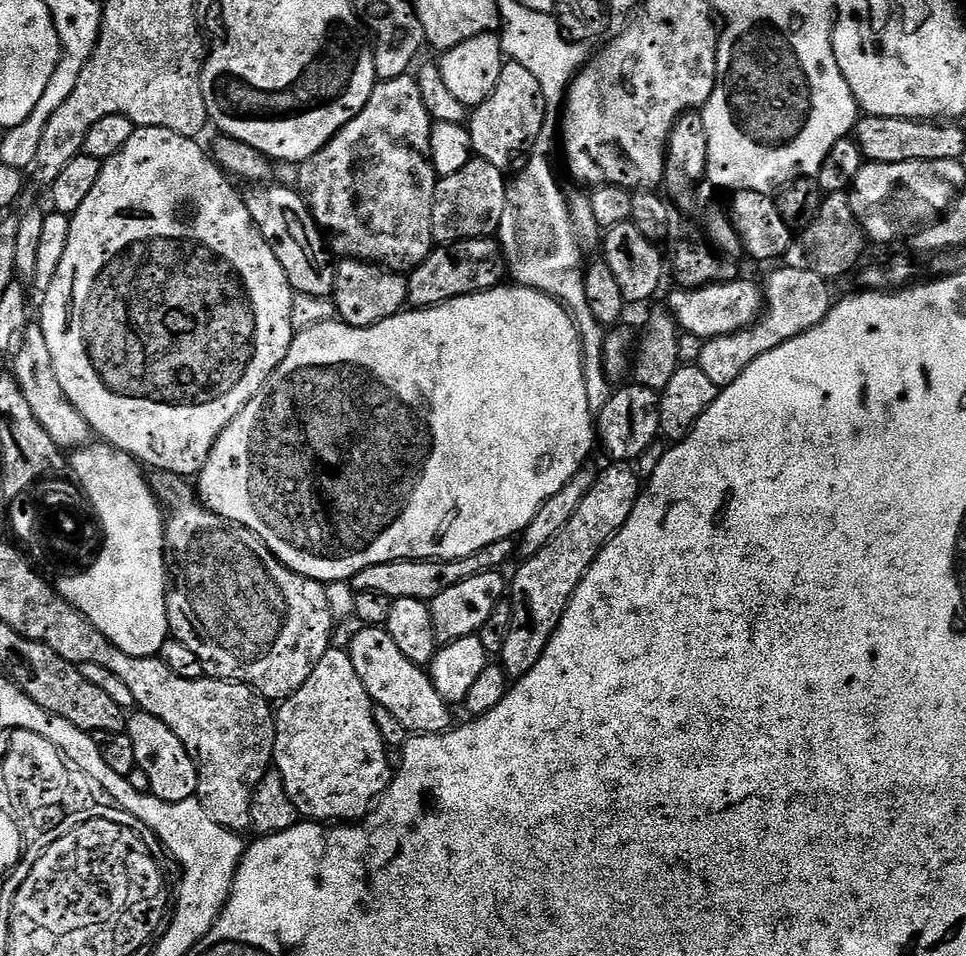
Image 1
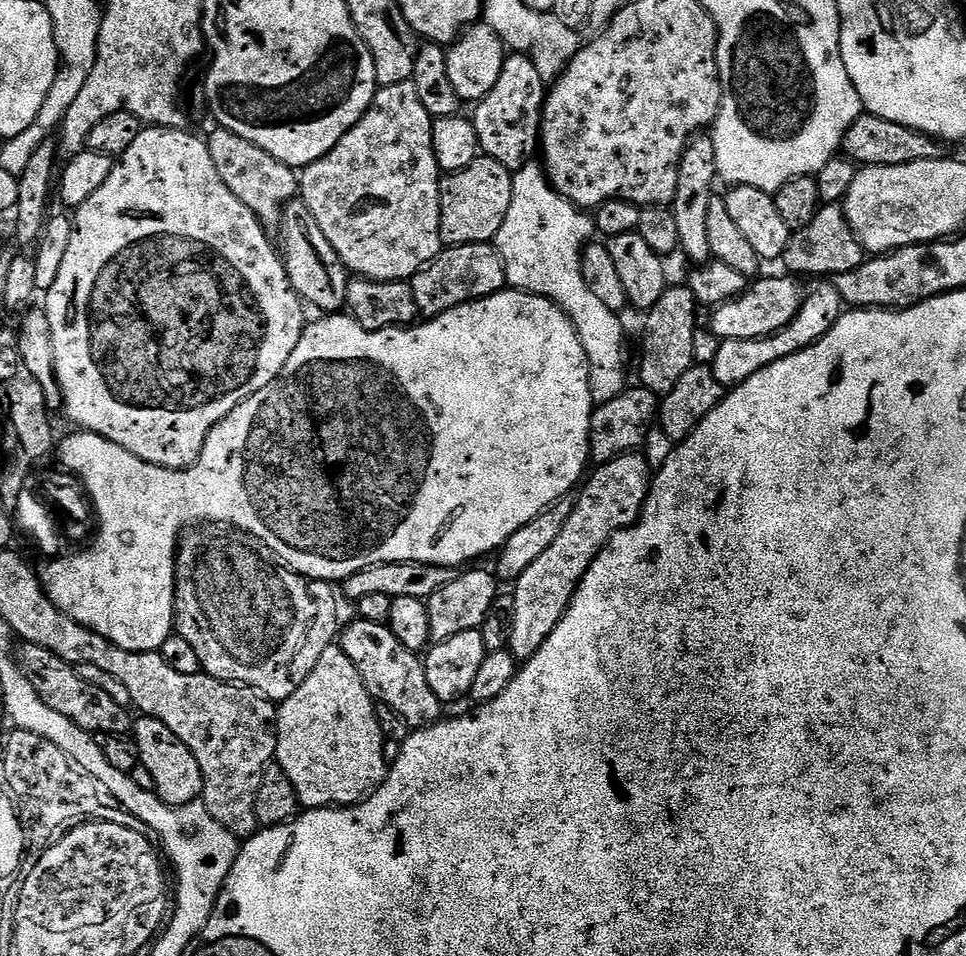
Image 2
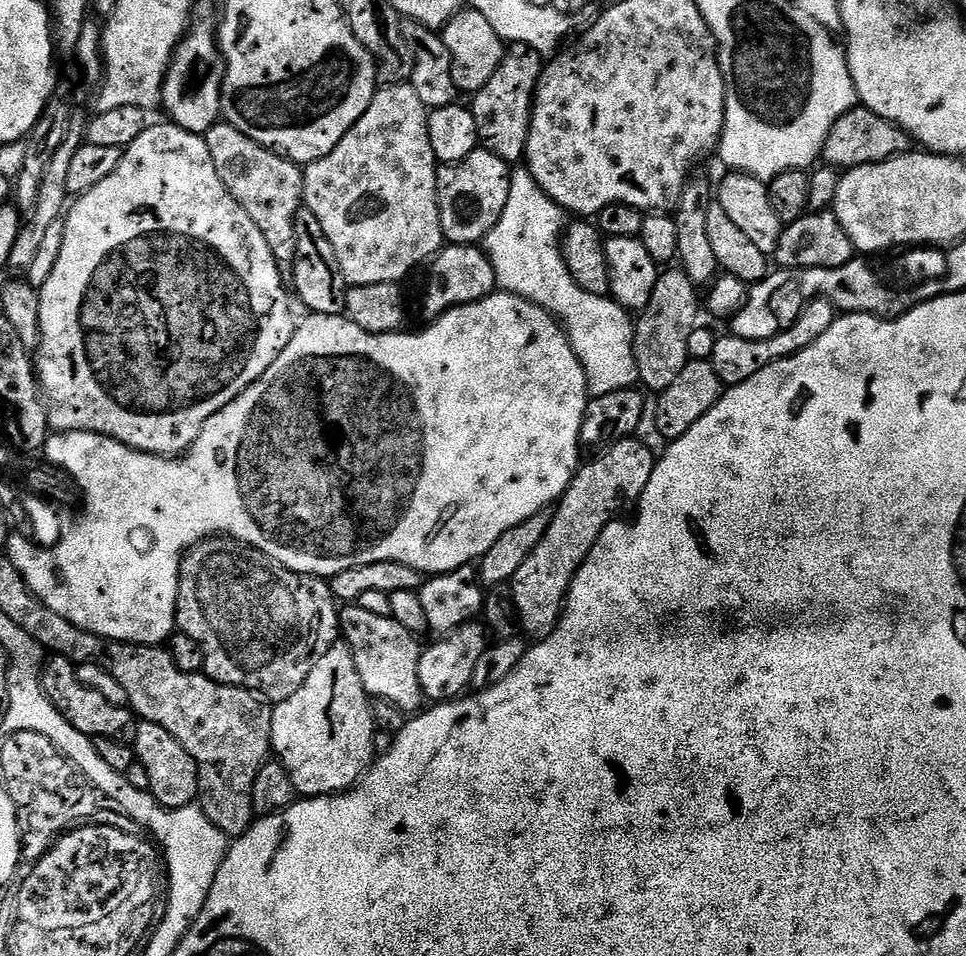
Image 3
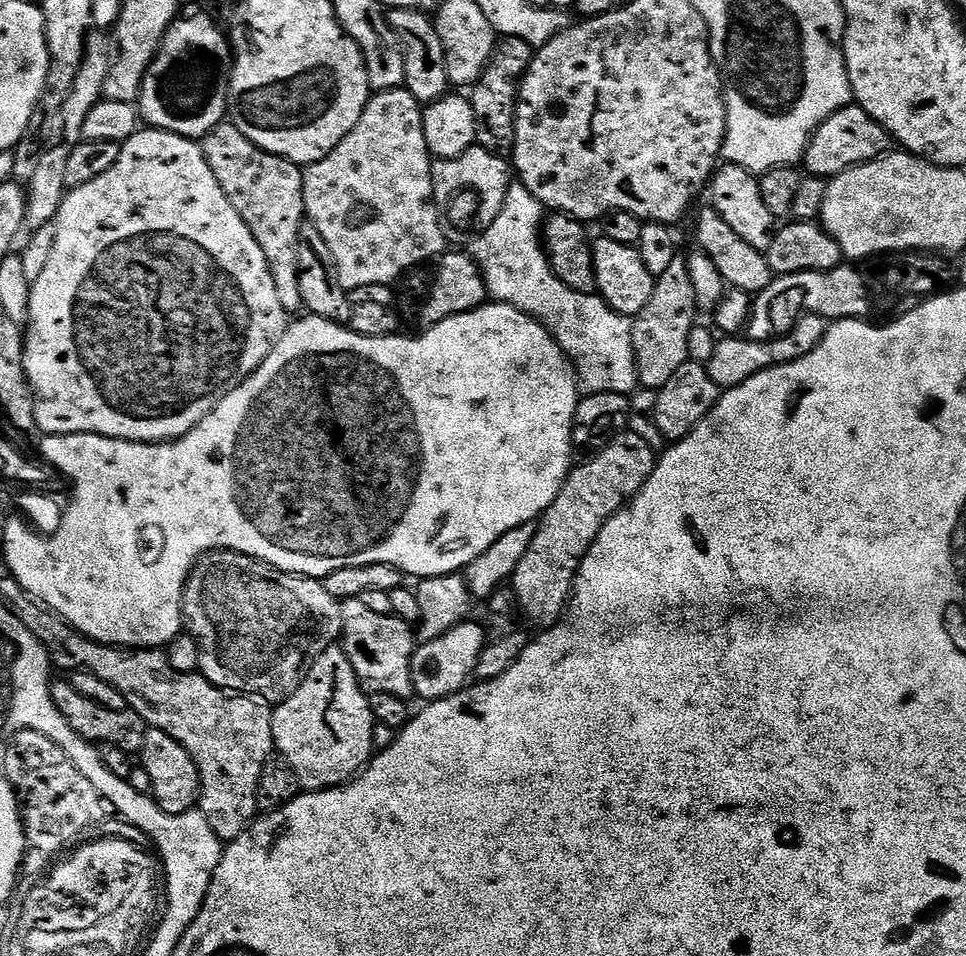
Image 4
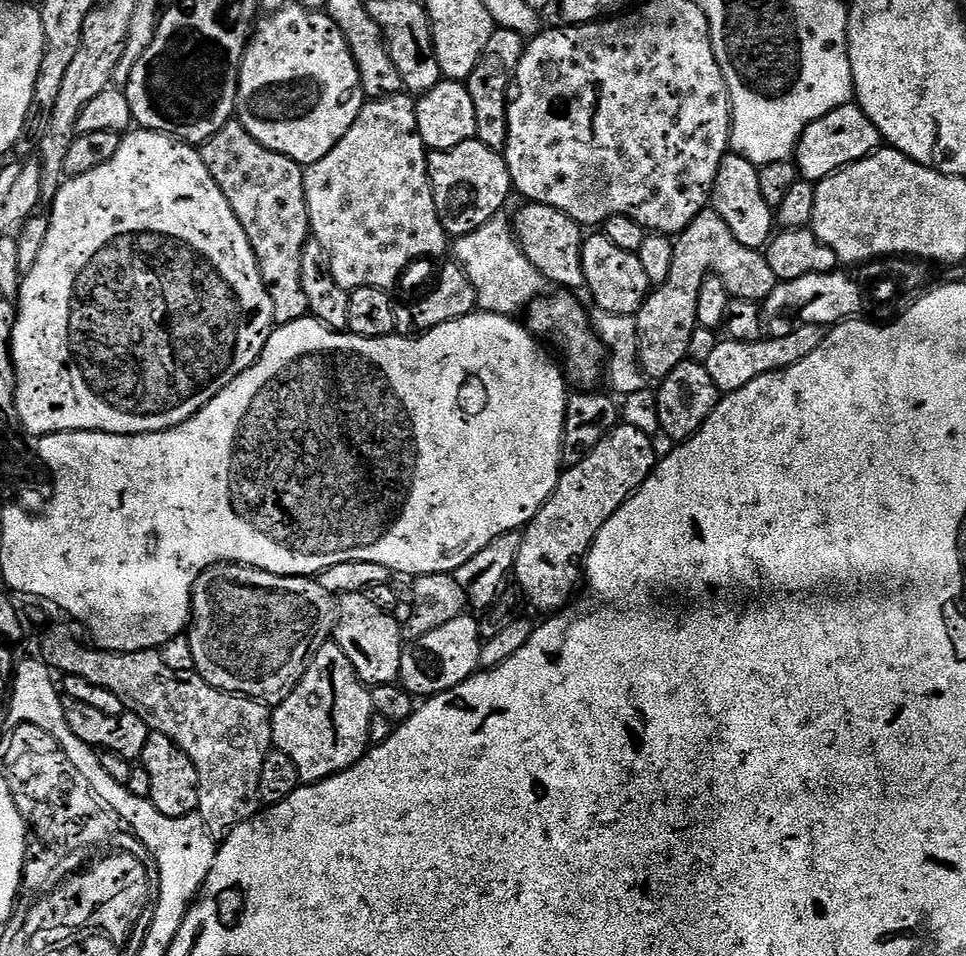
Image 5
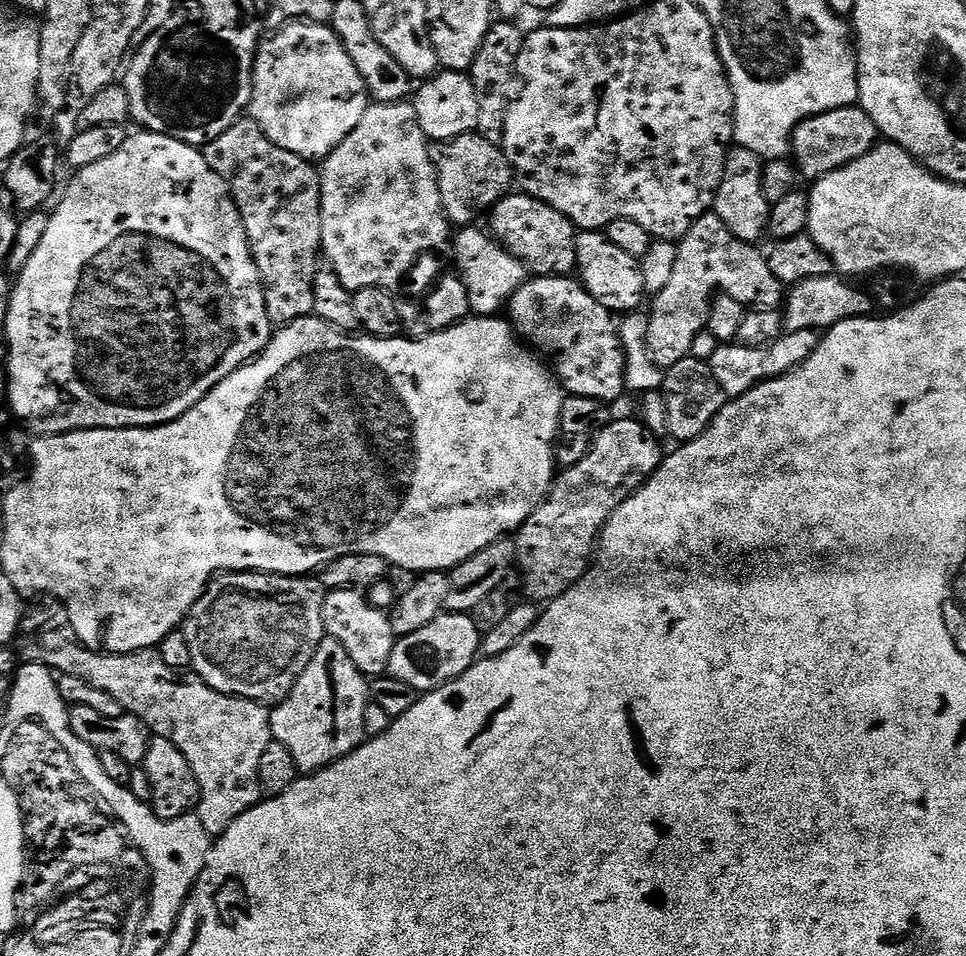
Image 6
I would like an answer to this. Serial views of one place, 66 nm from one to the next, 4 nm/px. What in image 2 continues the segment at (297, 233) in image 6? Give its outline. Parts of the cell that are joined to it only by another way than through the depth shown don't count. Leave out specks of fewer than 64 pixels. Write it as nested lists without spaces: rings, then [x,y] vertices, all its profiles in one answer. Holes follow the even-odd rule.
[[[216,126],[213,132],[206,136],[210,150],[210,158],[214,158],[214,166],[218,170],[218,178],[230,186],[230,194],[241,200],[265,226],[279,225],[280,215],[285,206],[298,196],[298,176],[289,164],[278,162],[262,146],[254,146],[254,142],[246,142],[238,134]]]

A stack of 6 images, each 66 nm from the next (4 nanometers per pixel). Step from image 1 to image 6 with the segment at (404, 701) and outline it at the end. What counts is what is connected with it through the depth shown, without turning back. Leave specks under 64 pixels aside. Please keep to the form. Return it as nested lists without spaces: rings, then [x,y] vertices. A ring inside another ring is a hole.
[[[334,588],[324,597],[324,630],[331,639],[346,646],[346,654],[366,678],[387,673],[390,654],[398,637],[392,629],[392,616],[368,601],[363,591],[354,588]]]

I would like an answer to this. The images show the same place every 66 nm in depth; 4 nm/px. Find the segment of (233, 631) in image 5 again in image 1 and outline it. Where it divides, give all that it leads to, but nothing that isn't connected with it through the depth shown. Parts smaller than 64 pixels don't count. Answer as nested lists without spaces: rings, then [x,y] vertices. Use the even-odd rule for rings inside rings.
[[[153,471],[150,476],[152,491],[166,505],[166,523],[164,525],[164,563],[168,569],[170,583],[168,586],[168,631],[182,646],[190,646],[194,654],[202,662],[204,676],[214,680],[234,680],[238,684],[249,684],[256,689],[261,696],[270,702],[283,702],[294,695],[296,691],[310,678],[314,666],[326,654],[332,640],[332,624],[334,617],[331,612],[330,602],[327,601],[327,587],[321,581],[311,580],[305,576],[299,576],[292,572],[279,560],[274,553],[250,530],[246,530],[241,524],[230,522],[218,514],[209,512],[203,504],[188,497],[184,489],[185,481],[176,476],[173,472]]]

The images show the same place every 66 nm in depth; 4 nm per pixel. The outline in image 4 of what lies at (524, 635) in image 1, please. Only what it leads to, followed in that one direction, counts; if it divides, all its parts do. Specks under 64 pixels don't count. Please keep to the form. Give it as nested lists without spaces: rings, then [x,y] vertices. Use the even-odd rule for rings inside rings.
[[[625,430],[620,435],[612,437],[597,451],[601,452],[593,460],[588,460],[585,464],[577,463],[569,471],[568,479],[565,480],[558,498],[554,498],[552,505],[544,511],[544,515],[536,524],[534,542],[530,542],[526,558],[518,562],[518,570],[512,575],[510,588],[513,588],[511,591],[514,593],[519,611],[523,615],[525,612],[537,624],[537,629],[547,630],[565,615],[574,591],[576,572],[580,569],[580,563],[584,561],[584,555],[598,538],[602,526],[606,526],[609,518],[615,516],[632,497],[638,495],[656,468],[657,453],[652,453],[651,446],[638,433],[632,431]]]

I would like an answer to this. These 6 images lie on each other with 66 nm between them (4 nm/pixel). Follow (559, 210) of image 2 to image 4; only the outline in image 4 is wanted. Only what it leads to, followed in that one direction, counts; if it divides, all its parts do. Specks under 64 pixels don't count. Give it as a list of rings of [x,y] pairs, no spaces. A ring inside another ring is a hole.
[[[516,182],[506,194],[502,214],[471,241],[470,255],[480,268],[495,303],[509,304],[534,316],[556,339],[556,345],[572,362],[578,384],[587,395],[613,392],[628,396],[640,379],[634,354],[632,320],[618,314],[600,295],[587,296],[570,290],[555,274],[542,243],[546,209],[530,190]]]

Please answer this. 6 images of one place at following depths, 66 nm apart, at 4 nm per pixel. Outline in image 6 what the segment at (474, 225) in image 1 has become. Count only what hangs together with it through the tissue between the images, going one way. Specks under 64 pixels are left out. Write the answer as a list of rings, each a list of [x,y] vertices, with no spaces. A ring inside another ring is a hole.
[[[479,134],[459,136],[453,140],[433,143],[428,149],[432,165],[436,168],[436,181],[442,194],[444,212],[456,226],[472,226],[480,215],[491,213],[503,196],[509,195],[508,188],[514,184],[514,173],[504,156],[501,145],[486,142]]]

